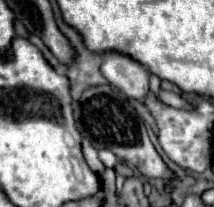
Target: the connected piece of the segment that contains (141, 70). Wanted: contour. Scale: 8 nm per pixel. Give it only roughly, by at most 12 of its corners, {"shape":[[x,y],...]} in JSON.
{"shape":[[104,54],[100,70],[110,84],[144,104],[150,74],[124,56]]}

